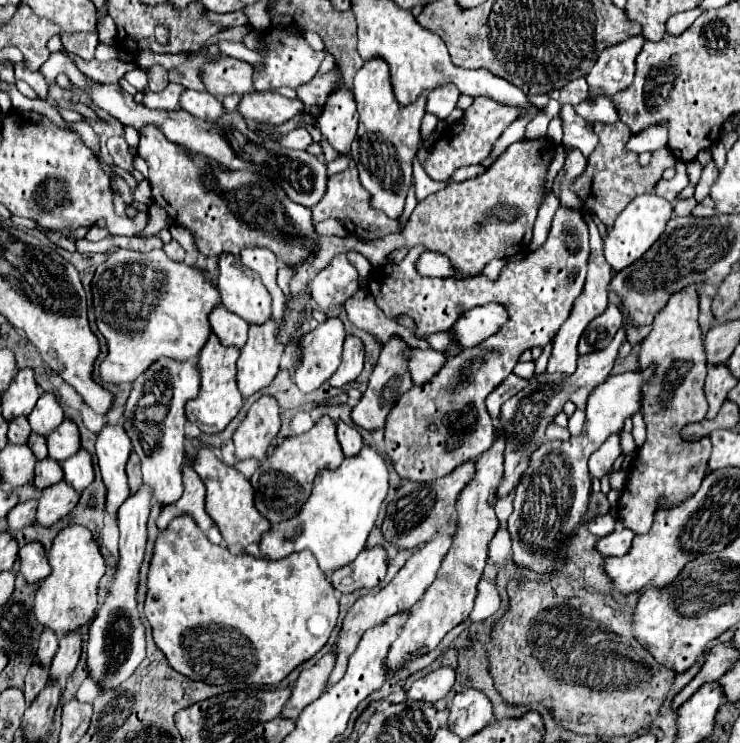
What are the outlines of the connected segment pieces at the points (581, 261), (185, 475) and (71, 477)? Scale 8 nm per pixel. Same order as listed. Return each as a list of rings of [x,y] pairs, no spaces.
[[[558,207],[548,239],[542,247],[528,253],[524,259],[504,265],[498,279],[490,281],[476,275],[466,281],[422,277],[416,271],[416,261],[424,247],[416,245],[400,263],[386,263],[372,271],[368,291],[386,317],[396,319],[408,315],[414,321],[414,335],[426,337],[450,329],[462,311],[486,305],[504,303],[508,321],[486,343],[464,349],[458,355],[446,357],[442,369],[424,385],[404,393],[386,417],[384,445],[386,457],[392,461],[400,479],[430,483],[448,475],[464,461],[476,459],[494,441],[494,425],[486,411],[486,397],[512,373],[520,355],[532,347],[546,347],[568,319],[576,297],[582,293],[588,265],[588,225],[582,213],[574,207]]]
[[[186,461],[182,467],[182,481],[184,481],[184,493],[182,497],[174,503],[174,509],[178,511],[176,515],[192,515],[196,525],[202,531],[208,531],[212,527],[212,519],[204,511],[204,495],[206,489],[200,481],[200,477],[194,473],[192,465]]]
[[[80,449],[72,457],[68,457],[62,463],[62,469],[64,469],[64,481],[72,485],[78,493],[82,493],[94,481],[92,455],[86,449]]]

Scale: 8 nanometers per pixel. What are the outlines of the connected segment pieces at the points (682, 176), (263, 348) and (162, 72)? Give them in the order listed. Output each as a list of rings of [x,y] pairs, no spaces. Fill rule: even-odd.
[[[678,161],[674,167],[676,167],[676,175],[674,175],[670,181],[660,179],[660,181],[658,181],[658,185],[656,185],[656,189],[654,189],[654,193],[656,193],[658,197],[668,199],[670,203],[674,203],[674,201],[676,201],[676,197],[678,197],[678,193],[688,185],[686,165],[684,165],[682,161]]]
[[[274,321],[250,327],[248,341],[238,357],[236,375],[236,383],[244,399],[268,387],[280,369],[284,349],[278,343],[276,329],[278,327]]]
[[[148,67],[144,70],[148,75],[148,89],[162,91],[168,85],[168,71],[164,67]]]

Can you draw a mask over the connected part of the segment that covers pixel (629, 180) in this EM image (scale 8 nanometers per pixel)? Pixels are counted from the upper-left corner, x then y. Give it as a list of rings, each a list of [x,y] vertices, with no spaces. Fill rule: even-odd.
[[[602,123],[594,125],[594,131],[600,137],[598,147],[594,149],[594,153],[588,157],[588,167],[584,171],[584,175],[576,181],[574,191],[576,195],[584,201],[584,205],[598,215],[598,219],[604,225],[614,225],[616,217],[620,215],[620,211],[638,195],[650,193],[652,191],[652,183],[650,183],[650,171],[648,167],[640,167],[638,165],[638,155],[634,153],[624,153],[624,145],[630,139],[630,129],[624,123],[612,123],[610,129],[604,129]]]

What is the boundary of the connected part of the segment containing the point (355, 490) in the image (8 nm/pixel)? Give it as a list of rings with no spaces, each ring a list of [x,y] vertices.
[[[362,447],[356,457],[348,457],[336,471],[320,471],[314,481],[312,497],[300,509],[298,517],[272,525],[260,539],[260,551],[264,559],[282,559],[290,553],[308,549],[318,559],[324,573],[336,571],[358,557],[366,545],[366,537],[378,517],[380,505],[388,493],[388,463],[380,455]]]

